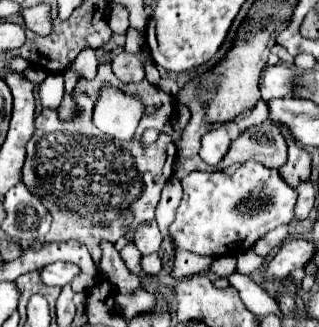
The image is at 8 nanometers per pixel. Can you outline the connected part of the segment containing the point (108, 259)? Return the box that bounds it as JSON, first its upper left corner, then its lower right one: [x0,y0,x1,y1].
[99,242,141,294]

